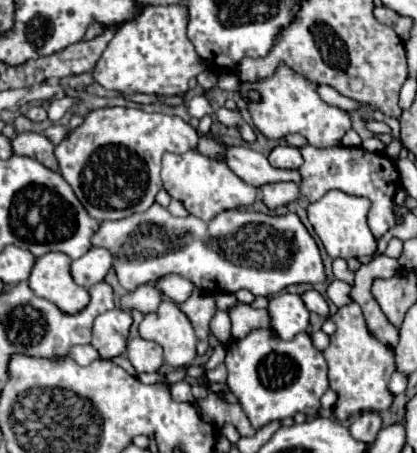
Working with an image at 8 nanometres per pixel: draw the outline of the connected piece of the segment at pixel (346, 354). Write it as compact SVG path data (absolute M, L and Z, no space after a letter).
M356 302L340 307L332 321L336 323L336 333L330 337L330 345L326 347L324 357L328 361L328 381L330 387L338 393L338 401L334 405L334 419L348 421L354 413L360 411L386 411L390 409L394 395L388 391L388 381L394 373L394 353L390 347L382 345L368 333L362 311Z

